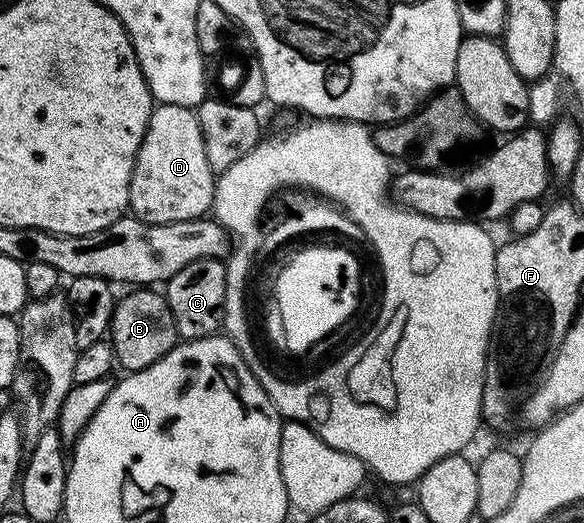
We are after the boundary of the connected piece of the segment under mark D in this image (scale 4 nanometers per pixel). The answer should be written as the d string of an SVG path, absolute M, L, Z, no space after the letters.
M166 103L154 106L149 128L131 173L128 210L135 218L155 225L199 219L212 208L214 182L215 173L211 165L207 165L207 152L203 150L203 133L199 133L196 110Z

